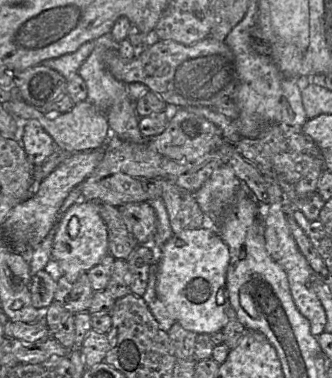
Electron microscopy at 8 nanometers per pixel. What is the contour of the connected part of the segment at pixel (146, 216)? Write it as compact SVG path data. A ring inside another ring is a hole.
M131 202L118 207L128 230L139 244L150 244L156 231L157 217L148 202Z

